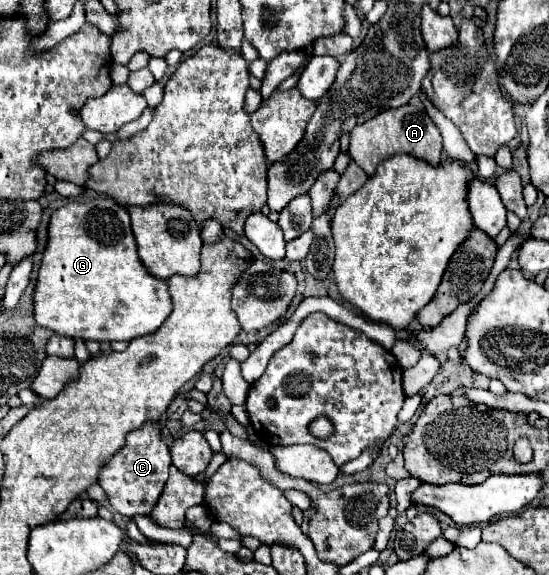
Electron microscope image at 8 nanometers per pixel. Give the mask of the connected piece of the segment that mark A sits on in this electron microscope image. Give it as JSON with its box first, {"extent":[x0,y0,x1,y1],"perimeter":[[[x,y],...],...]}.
{"extent":[349,102,443,176],"perimeter":[[[409,102],[401,108],[383,110],[375,118],[371,118],[365,124],[351,130],[349,138],[351,138],[351,144],[349,144],[351,160],[355,164],[359,164],[359,168],[363,168],[365,174],[369,174],[369,176],[375,172],[379,162],[383,162],[395,154],[411,154],[419,160],[425,160],[431,166],[441,164],[441,150],[443,150],[441,134],[439,134],[439,128],[435,126],[435,122],[427,116],[421,102]]]}

